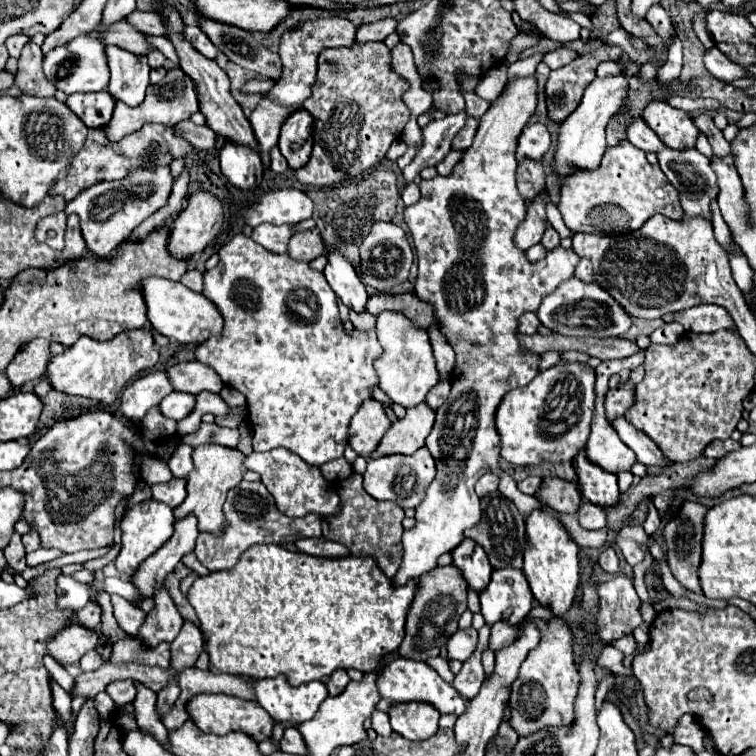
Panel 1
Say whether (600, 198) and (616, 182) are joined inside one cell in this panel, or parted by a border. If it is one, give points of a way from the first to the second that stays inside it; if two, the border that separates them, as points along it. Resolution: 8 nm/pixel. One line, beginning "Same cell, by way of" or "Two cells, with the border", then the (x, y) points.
Same cell, by way of (606, 187)

